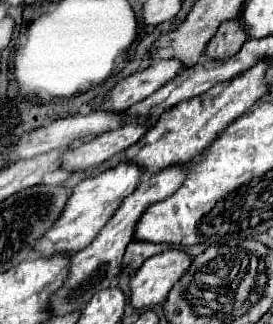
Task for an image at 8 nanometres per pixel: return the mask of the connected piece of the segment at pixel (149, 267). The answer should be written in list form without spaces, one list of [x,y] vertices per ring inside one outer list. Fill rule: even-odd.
[[[165,250],[145,260],[129,282],[131,306],[147,308],[161,304],[163,298],[167,298],[173,284],[185,274],[189,264],[191,258],[181,250]]]

